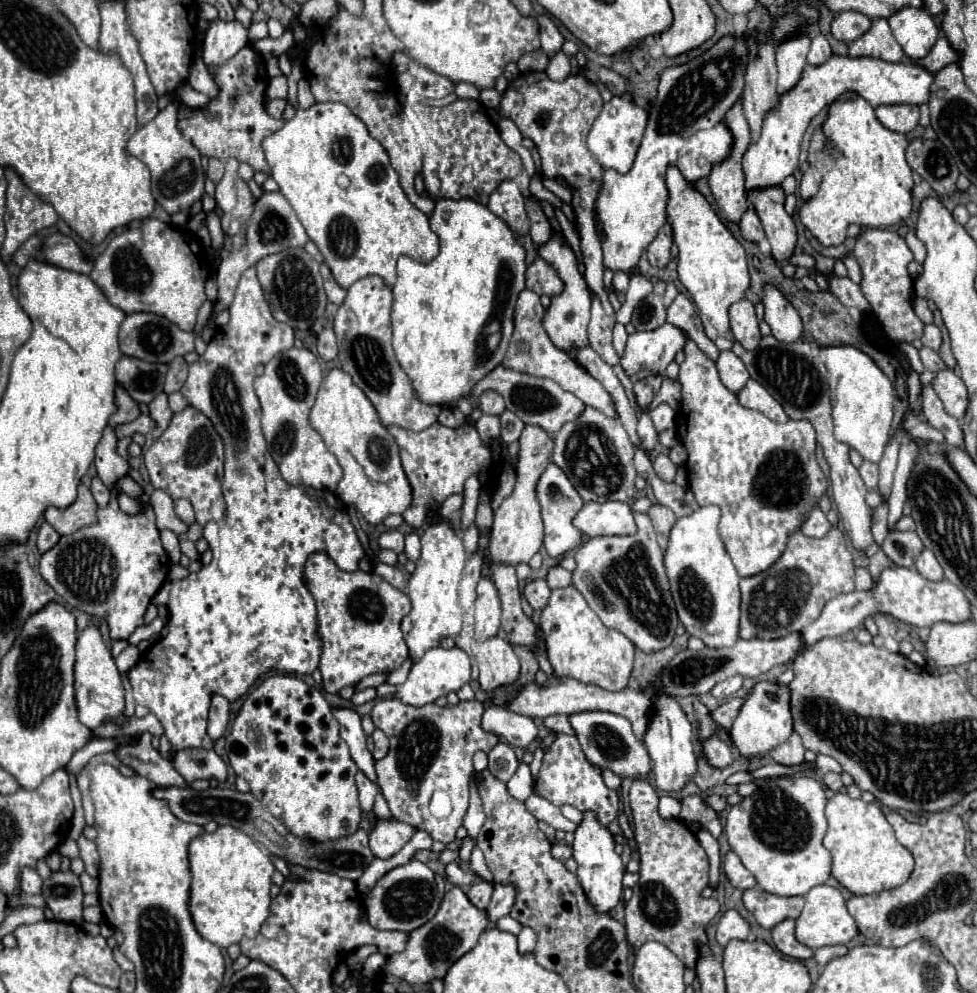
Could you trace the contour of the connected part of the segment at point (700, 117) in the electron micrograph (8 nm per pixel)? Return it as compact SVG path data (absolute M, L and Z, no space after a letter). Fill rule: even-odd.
M723 36L703 56L681 66L671 66L661 74L659 94L653 102L633 168L627 174L605 170L603 186L595 202L597 236L607 270L631 272L641 252L665 224L665 206L669 200L665 170L669 164L675 164L689 182L697 182L701 176L709 176L715 162L729 156L733 136L725 128L723 116L743 92L745 66L745 40L741 36Z

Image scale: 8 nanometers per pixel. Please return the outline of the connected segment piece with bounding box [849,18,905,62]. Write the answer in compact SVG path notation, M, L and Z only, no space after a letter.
M875 18L871 28L849 44L849 56L873 56L887 62L899 62L905 54L903 48L895 42L887 20Z

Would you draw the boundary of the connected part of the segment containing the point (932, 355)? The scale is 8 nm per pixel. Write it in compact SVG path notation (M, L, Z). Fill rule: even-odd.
M923 346L923 348L919 350L919 356L921 356L923 366L925 366L927 370L931 370L931 372L939 372L939 370L945 368L943 360L939 358L939 354L937 354L935 350L931 350L931 348L925 348L925 346Z

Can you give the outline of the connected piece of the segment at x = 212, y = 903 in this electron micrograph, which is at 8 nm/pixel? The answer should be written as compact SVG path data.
M219 826L215 832L203 832L191 840L189 862L193 874L189 912L197 932L219 948L237 944L245 936L257 936L269 916L269 888L275 872L271 856L265 854L243 830Z

